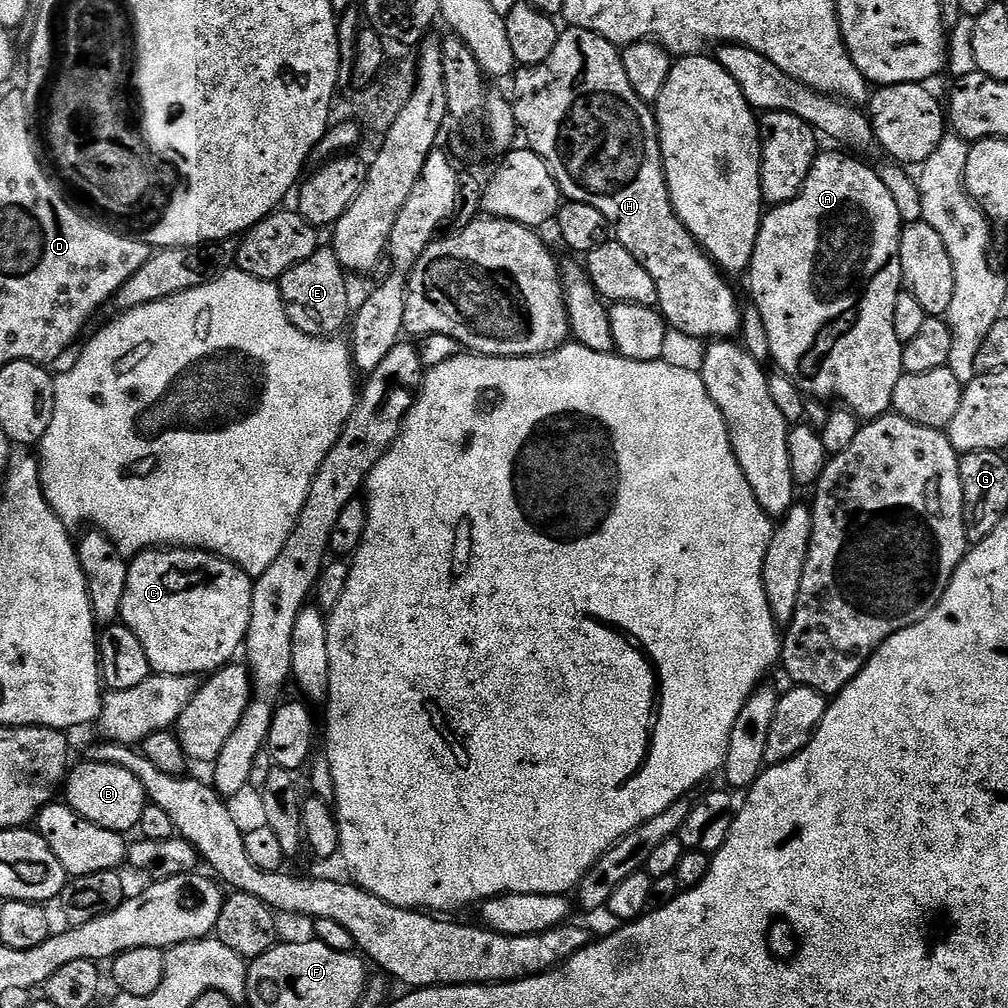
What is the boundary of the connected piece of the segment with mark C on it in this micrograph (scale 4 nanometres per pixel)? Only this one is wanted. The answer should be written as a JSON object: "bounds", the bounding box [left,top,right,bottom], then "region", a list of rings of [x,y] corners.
{"bounds":[120,548,253,677],"region":[[[168,548],[167,550],[149,550],[131,557],[126,578],[126,594],[122,598],[120,607],[120,620],[136,635],[138,642],[142,642],[142,650],[146,650],[146,658],[150,662],[155,674],[170,674],[171,676],[199,677],[200,672],[211,674],[218,668],[224,667],[233,659],[236,651],[241,651],[245,643],[248,627],[250,626],[250,610],[252,609],[253,577],[247,576],[242,569],[216,556],[213,552],[201,552],[198,548]]]}

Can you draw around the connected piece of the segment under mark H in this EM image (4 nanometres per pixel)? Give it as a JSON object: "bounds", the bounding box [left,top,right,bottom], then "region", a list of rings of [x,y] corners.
{"bounds":[510,26,742,342],"region":[[[568,26],[561,31],[558,42],[554,46],[554,54],[550,54],[550,58],[546,58],[544,64],[530,64],[521,67],[519,71],[516,85],[512,88],[512,96],[510,95],[512,112],[516,116],[516,126],[522,133],[523,139],[524,136],[528,139],[525,140],[527,147],[538,153],[542,162],[546,162],[550,174],[556,179],[556,184],[560,188],[561,197],[565,201],[586,202],[586,206],[594,206],[594,210],[602,210],[615,243],[626,246],[626,250],[630,250],[630,254],[634,254],[634,258],[642,262],[646,274],[654,278],[654,286],[658,286],[658,311],[673,333],[681,332],[684,336],[693,336],[696,340],[704,340],[703,342],[735,337],[735,332],[737,335],[742,328],[742,307],[740,308],[739,302],[736,301],[735,290],[728,285],[729,277],[720,271],[718,265],[712,261],[712,257],[701,248],[700,243],[690,234],[690,230],[686,230],[684,223],[676,216],[668,193],[668,183],[664,177],[664,159],[660,149],[660,132],[656,129],[656,113],[645,100],[638,98],[638,94],[634,94],[634,86],[630,86],[630,78],[626,78],[621,49],[590,30]]]}

